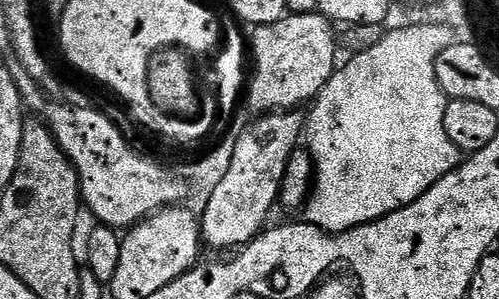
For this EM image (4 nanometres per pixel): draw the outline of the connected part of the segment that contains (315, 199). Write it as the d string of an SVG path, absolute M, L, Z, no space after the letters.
M411 22L408 25L408 28L399 28L396 32L388 31L375 46L363 53L352 55L349 59L351 61L344 68L342 65L331 75L327 85L319 91L319 95L310 105L310 108L312 107L311 116L309 112L305 120L305 148L306 151L310 152L311 161L315 164L315 177L311 194L301 212L302 219L306 223L317 226L326 232L336 234L348 232L350 228L368 224L385 214L393 214L397 210L409 206L409 202L421 198L421 194L425 194L425 190L429 190L441 178L445 178L445 174L452 172L461 163L459 148L453 146L453 142L449 142L449 134L445 134L445 110L449 97L441 90L435 69L435 63L441 54L441 50L445 50L450 44L456 43L457 36L454 36L447 29L449 27L446 23L420 24Z

